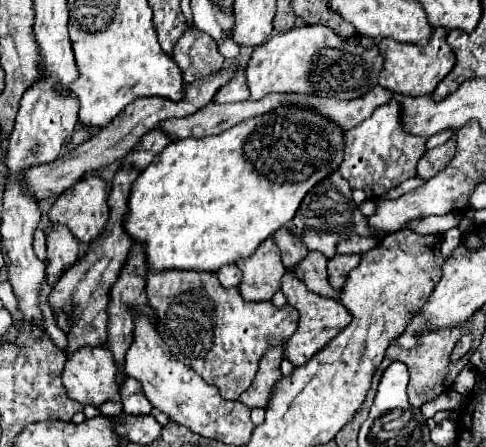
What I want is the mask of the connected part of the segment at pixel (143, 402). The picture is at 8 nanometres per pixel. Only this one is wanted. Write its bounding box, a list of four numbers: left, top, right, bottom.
[119,377,151,415]

